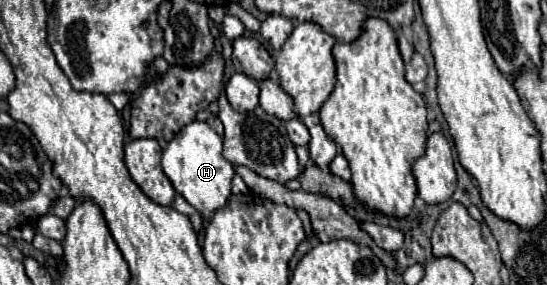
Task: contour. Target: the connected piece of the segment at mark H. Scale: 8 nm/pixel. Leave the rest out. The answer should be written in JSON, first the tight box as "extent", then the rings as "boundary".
{"extent":[163,120,235,218],"boundary":[[[193,120],[181,126],[177,136],[173,136],[163,150],[163,172],[171,180],[177,194],[181,194],[191,206],[195,206],[203,218],[211,218],[213,212],[223,208],[227,198],[231,196],[231,180],[235,168],[223,158],[221,148],[223,140],[217,136],[217,132],[207,122]]]}

